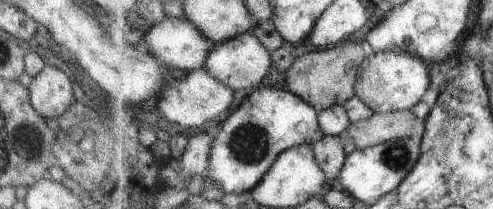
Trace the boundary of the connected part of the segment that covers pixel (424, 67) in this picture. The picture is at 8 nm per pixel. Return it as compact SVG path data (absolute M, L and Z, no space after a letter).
M380 51L370 55L361 68L357 95L376 113L389 113L414 108L426 99L432 86L432 70L425 58L412 51Z

